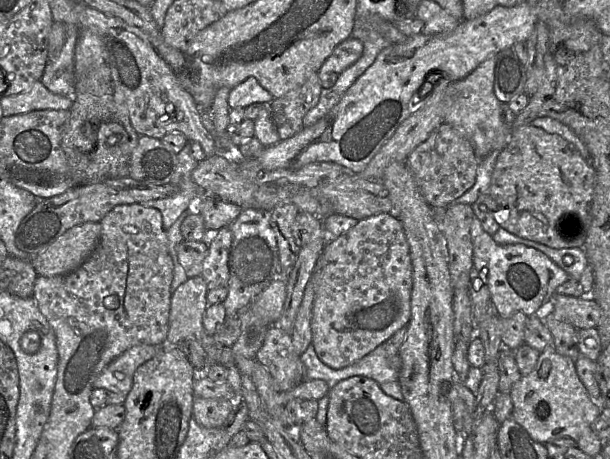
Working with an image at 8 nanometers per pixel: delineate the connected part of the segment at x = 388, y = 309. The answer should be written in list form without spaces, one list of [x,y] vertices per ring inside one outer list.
[[[380,213],[358,221],[348,232],[327,243],[321,256],[323,259],[322,266],[319,270],[314,269],[313,277],[311,277],[315,289],[312,317],[312,345],[315,348],[317,356],[323,363],[333,369],[341,369],[360,360],[389,339],[399,329],[408,325],[411,318],[411,292],[413,286],[413,268],[410,248],[401,221],[391,213]]]

